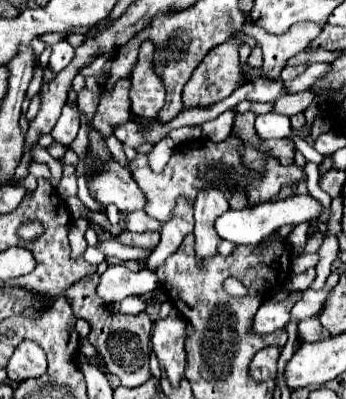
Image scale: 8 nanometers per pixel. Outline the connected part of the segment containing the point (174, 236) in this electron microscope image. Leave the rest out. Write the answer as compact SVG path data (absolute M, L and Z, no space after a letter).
M179 198L179 206L175 208L175 218L171 218L169 222L163 224L161 240L159 240L157 248L145 258L147 270L155 272L159 266L163 266L163 262L179 248L183 238L187 234L191 234L191 218L193 218L191 204L183 202L183 198Z

